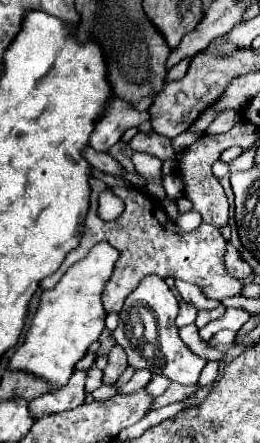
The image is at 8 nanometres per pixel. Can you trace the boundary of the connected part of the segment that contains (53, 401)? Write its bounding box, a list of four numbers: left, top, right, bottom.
[29,370,87,420]

